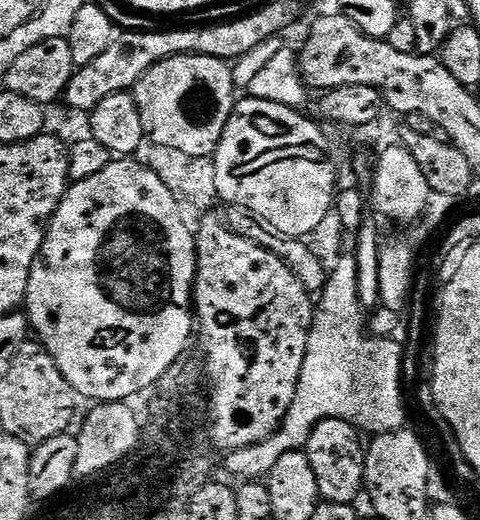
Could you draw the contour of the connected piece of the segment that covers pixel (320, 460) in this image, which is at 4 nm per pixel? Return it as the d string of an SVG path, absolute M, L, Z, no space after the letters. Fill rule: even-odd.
M329 418L312 432L306 441L304 453L312 464L312 472L316 472L318 493L327 502L336 504L352 504L366 485L366 446L364 438L353 422L345 422L339 418Z

